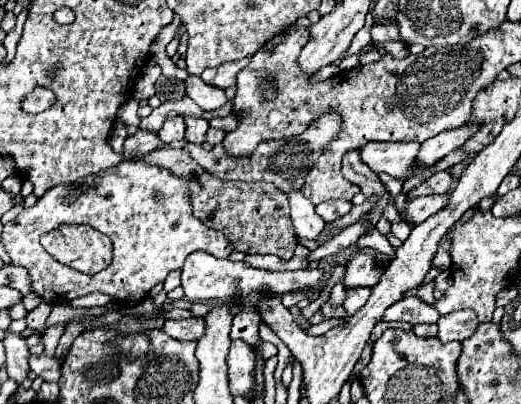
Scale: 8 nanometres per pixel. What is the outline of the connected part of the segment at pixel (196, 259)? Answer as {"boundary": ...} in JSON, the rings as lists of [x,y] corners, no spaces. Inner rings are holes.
{"boundary":[[[192,252],[182,268],[182,288],[190,302],[206,302],[206,300],[228,300],[236,290],[242,292],[242,296],[248,294],[262,294],[262,292],[274,292],[278,296],[286,292],[316,292],[318,294],[326,286],[326,272],[320,268],[308,268],[308,270],[296,270],[296,272],[268,272],[268,270],[256,270],[248,266],[246,262],[230,262],[220,260],[208,252]]]}

